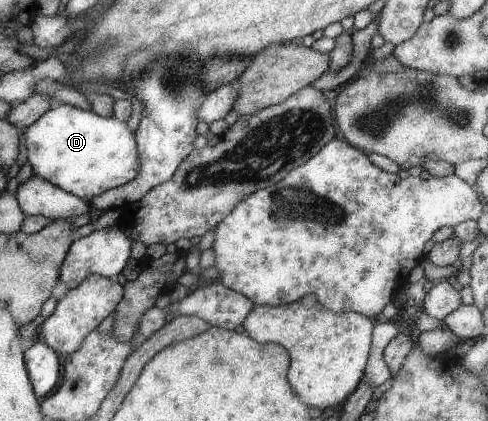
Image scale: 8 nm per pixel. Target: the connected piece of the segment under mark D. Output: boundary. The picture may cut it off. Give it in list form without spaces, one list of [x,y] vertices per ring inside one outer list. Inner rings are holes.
[[[56,104],[54,105],[40,120],[37,120],[27,128],[25,133],[25,147],[27,149],[27,162],[32,164],[34,168],[34,174],[46,178],[50,182],[56,184],[56,186],[62,187],[66,192],[77,195],[80,198],[90,198],[96,195],[105,193],[108,189],[113,189],[114,187],[125,185],[126,182],[133,181],[137,177],[140,168],[139,155],[137,154],[137,146],[134,146],[134,136],[132,132],[126,126],[125,122],[120,119],[116,119],[112,116],[104,118],[104,116],[96,114],[92,110],[84,110],[79,107],[73,106],[72,104]]]

